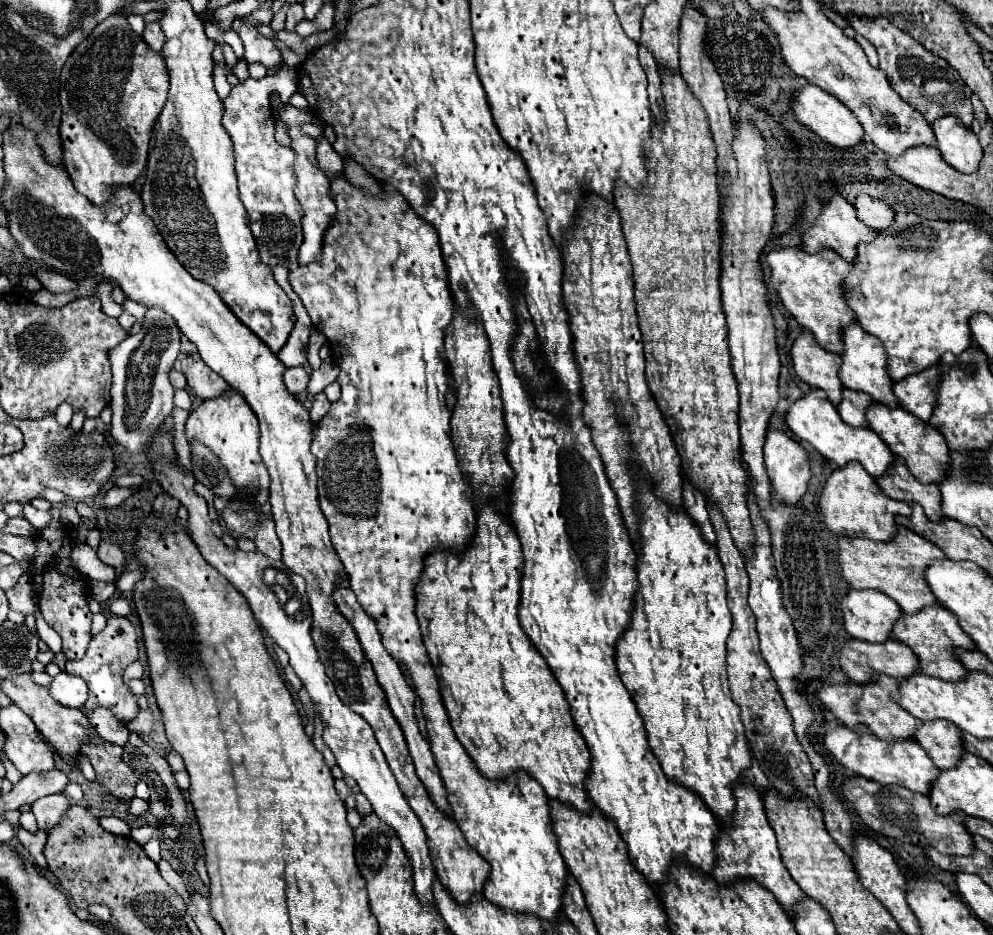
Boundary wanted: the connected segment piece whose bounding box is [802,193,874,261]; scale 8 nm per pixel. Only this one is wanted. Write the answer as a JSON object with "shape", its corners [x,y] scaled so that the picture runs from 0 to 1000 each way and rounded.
{"shape":[[[840,206],[832,219],[828,219],[828,226],[826,230],[820,234],[818,243],[812,247],[810,251],[810,258],[808,258],[808,266],[812,271],[824,271],[828,268],[830,264],[834,266],[840,266],[846,275],[850,275],[852,279],[860,279],[862,277],[862,264],[864,260],[870,260],[870,258],[876,258],[880,256],[880,247],[876,243],[872,243],[864,232],[862,232],[862,226],[860,221],[844,206]]]}

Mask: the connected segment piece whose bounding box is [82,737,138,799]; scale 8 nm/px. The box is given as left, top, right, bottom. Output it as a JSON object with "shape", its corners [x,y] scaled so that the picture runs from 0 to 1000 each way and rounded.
{"shape":[[[93,790],[89,797],[83,797],[83,805],[91,812],[97,835],[119,855],[133,855],[135,840],[139,831],[123,814],[123,799],[109,795],[105,790]]]}

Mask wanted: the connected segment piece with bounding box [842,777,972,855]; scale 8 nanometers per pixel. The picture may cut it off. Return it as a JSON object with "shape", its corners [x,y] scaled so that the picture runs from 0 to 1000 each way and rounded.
{"shape":[[[852,831],[848,837],[850,852],[860,861],[868,878],[882,891],[906,897],[920,904],[937,904],[953,914],[977,914],[979,912],[979,893],[971,884],[969,867],[959,867],[957,872],[945,872],[933,850],[912,846],[912,842],[888,840],[868,831]]]}

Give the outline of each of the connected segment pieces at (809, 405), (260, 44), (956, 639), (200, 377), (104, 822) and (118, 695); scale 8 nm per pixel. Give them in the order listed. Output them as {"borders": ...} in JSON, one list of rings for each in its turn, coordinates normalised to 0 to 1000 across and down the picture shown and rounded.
{"borders":[[[[816,416],[810,425],[802,427],[790,446],[794,459],[808,472],[814,472],[822,478],[832,491],[840,493],[842,497],[852,497],[854,493],[864,493],[878,510],[886,510],[892,506],[894,497],[900,493],[894,476],[876,459],[876,457],[856,457],[848,450],[842,435],[832,427],[828,416]]],[[[240,18],[240,20],[234,25],[234,31],[242,37],[242,42],[244,42],[244,46],[246,46],[246,52],[248,52],[246,63],[248,63],[250,67],[262,65],[262,67],[266,67],[266,70],[272,74],[272,72],[276,72],[276,70],[280,70],[280,67],[284,65],[284,59],[282,59],[280,50],[278,50],[272,42],[268,42],[268,40],[258,31],[258,27],[252,25],[250,20],[242,20],[242,18]]],[[[935,647],[926,651],[920,658],[908,656],[906,662],[898,671],[898,681],[912,688],[920,701],[924,703],[926,718],[939,724],[947,724],[951,728],[967,728],[973,722],[971,711],[961,703],[961,692],[971,692],[971,694],[983,694],[981,686],[971,679],[969,671],[965,668],[963,660],[953,653],[949,647]]],[[[185,358],[181,360],[181,365],[183,365],[183,371],[181,371],[181,380],[175,388],[175,395],[183,397],[187,401],[189,416],[201,429],[220,425],[228,416],[232,416],[232,412],[220,399],[216,399],[211,393],[205,390],[203,382],[199,380],[199,373]]],[[[103,874],[103,876],[101,876],[101,882],[103,882],[107,889],[115,891],[115,893],[131,895],[131,884],[129,884],[129,880],[123,878],[123,876],[119,876],[119,874]]],[[[111,660],[107,671],[93,681],[87,701],[79,707],[66,707],[66,720],[79,722],[89,730],[89,750],[83,756],[87,765],[97,756],[111,758],[121,773],[133,771],[139,765],[141,760],[139,748],[123,726],[125,716],[137,705],[139,705],[139,683],[137,683],[135,668],[127,660]]]]}

